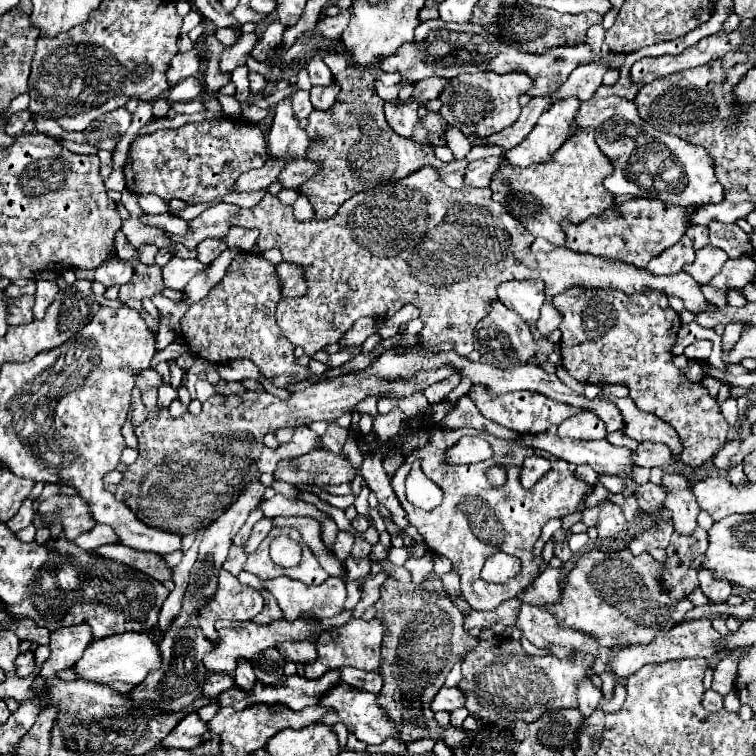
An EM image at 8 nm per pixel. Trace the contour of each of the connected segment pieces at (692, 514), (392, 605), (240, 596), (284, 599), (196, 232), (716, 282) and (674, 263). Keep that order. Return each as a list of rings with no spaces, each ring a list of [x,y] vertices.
[[[666,474],[662,486],[668,490],[668,510],[672,512],[672,522],[676,532],[690,538],[698,528],[696,516],[700,508],[696,506],[696,500],[688,490],[690,486],[688,480],[682,474]]]
[[[388,576],[380,588],[380,598],[376,602],[376,618],[388,626],[382,646],[382,666],[380,674],[384,686],[380,690],[380,704],[396,718],[404,742],[414,742],[420,738],[444,740],[446,746],[454,748],[456,744],[470,746],[470,734],[466,730],[444,730],[434,720],[430,708],[432,690],[440,690],[452,666],[470,654],[478,638],[464,630],[464,616],[454,602],[444,598],[438,592],[424,590],[414,582],[398,582]]]
[[[222,570],[218,578],[218,592],[214,594],[212,602],[200,610],[200,628],[216,642],[220,638],[214,628],[216,620],[252,620],[262,612],[262,608],[264,600],[258,590],[240,584],[236,576]]]
[[[280,576],[264,582],[264,588],[276,596],[286,620],[298,616],[334,618],[342,614],[346,602],[346,582],[340,576],[330,576],[320,586]]]
[[[214,204],[192,220],[192,234],[188,238],[174,238],[172,234],[168,234],[168,238],[182,242],[186,248],[194,250],[196,244],[206,238],[224,238],[224,234],[228,234],[232,228],[230,220],[238,216],[238,210],[240,206],[236,204]]]
[[[738,258],[738,260],[728,260],[722,270],[708,282],[708,286],[716,290],[740,290],[748,282],[752,282],[752,260],[750,258]]]
[[[684,236],[676,246],[664,250],[664,254],[652,258],[652,262],[646,266],[650,274],[678,274],[686,264],[694,262],[694,250],[688,236]]]

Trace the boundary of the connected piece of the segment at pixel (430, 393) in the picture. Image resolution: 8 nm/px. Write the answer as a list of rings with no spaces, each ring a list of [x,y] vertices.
[[[454,374],[454,376],[450,376],[450,378],[446,378],[446,380],[442,380],[442,382],[436,382],[434,386],[426,388],[422,394],[428,396],[428,402],[430,402],[430,404],[438,404],[438,402],[442,402],[442,400],[446,398],[446,394],[450,394],[458,384],[460,384],[460,378],[456,378],[456,374]]]

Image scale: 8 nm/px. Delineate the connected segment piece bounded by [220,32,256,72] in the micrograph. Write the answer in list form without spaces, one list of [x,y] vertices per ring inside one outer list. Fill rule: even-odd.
[[[252,32],[252,34],[244,34],[242,40],[236,46],[232,46],[230,50],[224,50],[224,54],[220,58],[222,72],[232,72],[234,68],[246,64],[246,60],[250,58],[250,52],[254,48],[254,44],[256,44],[256,34]]]

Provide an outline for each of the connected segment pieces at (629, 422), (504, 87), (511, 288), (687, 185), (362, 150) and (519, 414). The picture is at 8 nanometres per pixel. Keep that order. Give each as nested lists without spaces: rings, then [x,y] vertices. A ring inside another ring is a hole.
[[[602,392],[600,398],[610,400],[622,414],[622,432],[626,436],[632,436],[638,442],[664,442],[666,446],[670,446],[672,454],[680,454],[680,438],[678,434],[672,430],[672,426],[668,426],[664,420],[656,418],[654,414],[644,414],[636,408],[636,404],[632,402],[632,398],[616,398],[612,394]]]
[[[524,72],[460,74],[452,78],[450,84],[442,90],[440,100],[444,102],[444,106],[440,108],[440,114],[450,126],[458,128],[462,134],[478,134],[480,138],[486,138],[516,122],[522,110],[518,100],[530,88],[532,88],[532,78]]]
[[[512,280],[498,286],[498,298],[514,310],[522,320],[536,322],[544,304],[544,282],[540,280]]]
[[[610,96],[582,102],[574,116],[570,136],[576,136],[586,128],[594,128],[596,144],[612,160],[614,172],[604,180],[604,186],[614,196],[630,194],[638,198],[656,198],[678,206],[718,204],[724,200],[724,188],[714,176],[712,158],[706,154],[706,150],[672,134],[660,134],[648,126],[648,122],[638,116],[632,100]]]
[[[330,54],[324,58],[324,62],[330,66],[340,92],[332,108],[324,112],[314,110],[308,116],[308,158],[318,166],[318,172],[298,188],[308,196],[318,220],[334,216],[342,202],[354,194],[392,180],[400,180],[424,164],[436,166],[450,188],[464,188],[464,172],[468,168],[466,160],[442,162],[434,156],[432,146],[420,146],[410,138],[400,138],[388,126],[384,118],[384,100],[374,90],[378,70],[352,70],[342,54]]]
[[[476,386],[476,390],[470,390],[468,396],[476,402],[478,410],[480,410],[486,418],[490,418],[490,420],[494,420],[494,422],[498,422],[498,424],[502,424],[502,426],[506,426],[506,428],[510,428],[510,430],[522,432],[522,434],[540,434],[540,432],[546,432],[546,430],[558,426],[562,420],[566,420],[566,418],[576,416],[578,412],[582,412],[582,410],[576,408],[576,406],[558,404],[558,401],[552,400],[552,398],[548,398],[544,396],[544,394],[526,390],[512,392],[512,394],[504,394],[504,396],[500,396],[500,398],[492,398],[492,396],[484,390],[484,386]]]

